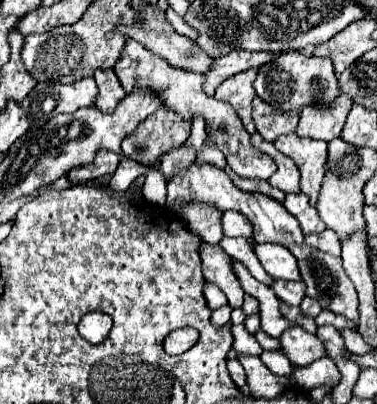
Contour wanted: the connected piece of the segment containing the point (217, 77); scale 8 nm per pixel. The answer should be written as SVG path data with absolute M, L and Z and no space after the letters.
M231 50L227 56L215 58L215 62L213 62L213 70L209 70L209 74L203 74L203 76L205 76L205 82L203 82L203 90L205 90L205 94L213 96L215 88L217 88L217 86L219 86L223 80L227 80L227 78L231 78L231 76L235 76L235 74L243 72L243 70L249 70L249 68L259 68L261 64L265 64L265 62L273 60L273 56L275 56L275 54L269 54L269 52L247 52L247 50Z

